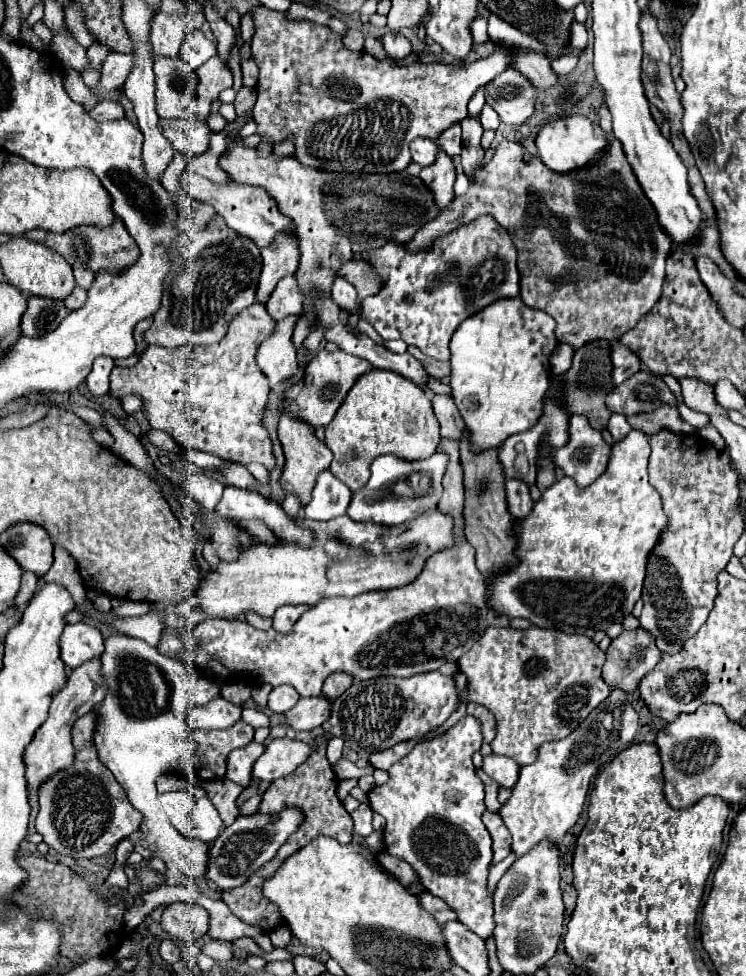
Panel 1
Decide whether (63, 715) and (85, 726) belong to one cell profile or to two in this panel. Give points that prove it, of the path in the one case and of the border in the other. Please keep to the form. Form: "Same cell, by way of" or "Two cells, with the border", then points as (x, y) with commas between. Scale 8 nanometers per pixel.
Two cells, with the border (38, 792), (41, 784), (48, 780), (50, 775), (65, 771), (65, 768), (70, 768), (73, 765), (73, 724), (81, 716), (93, 710)

